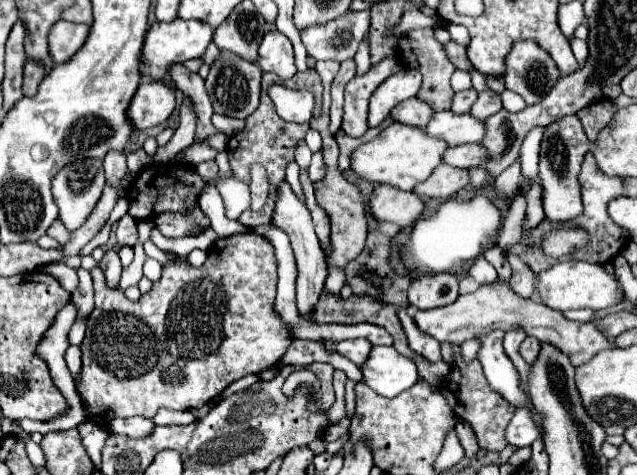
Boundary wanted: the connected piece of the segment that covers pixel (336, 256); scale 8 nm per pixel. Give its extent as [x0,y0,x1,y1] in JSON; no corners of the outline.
[309,62,367,266]

